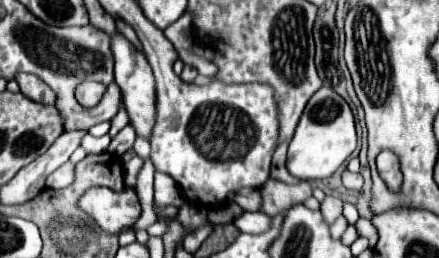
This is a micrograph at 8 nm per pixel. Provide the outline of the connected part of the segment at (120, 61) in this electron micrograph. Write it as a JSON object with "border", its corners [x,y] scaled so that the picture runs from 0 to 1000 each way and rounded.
{"border":[[[267,128],[253,151],[253,190],[257,190],[257,221],[262,221],[262,322],[271,329],[276,360],[280,360],[280,399],[285,399],[285,430],[294,446],[294,477],[312,500],[317,531],[339,539],[349,484],[353,484],[353,306],[344,291],[344,260],[330,229],[326,205],[317,205],[276,128]]]}

